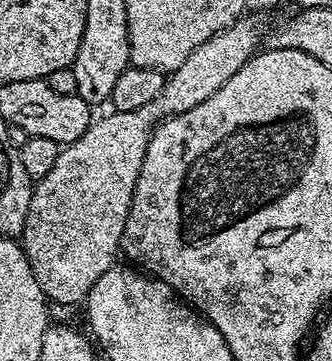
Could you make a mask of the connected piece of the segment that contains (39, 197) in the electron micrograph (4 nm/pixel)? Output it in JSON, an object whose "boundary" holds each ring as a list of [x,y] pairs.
{"boundary":[[[241,18],[232,23],[232,27],[214,34],[182,66],[167,73],[162,94],[154,98],[154,102],[146,102],[138,110],[118,112],[109,111],[109,116],[93,119],[92,125],[72,144],[63,145],[58,154],[58,162],[50,169],[46,178],[35,181],[30,210],[26,214],[22,247],[26,258],[30,262],[30,270],[34,270],[34,278],[38,278],[38,286],[42,286],[44,299],[52,304],[67,304],[75,306],[76,303],[87,301],[90,290],[106,270],[117,263],[118,253],[121,251],[120,243],[126,226],[126,218],[130,214],[130,202],[134,198],[134,186],[138,182],[138,174],[142,170],[142,158],[146,158],[146,146],[150,142],[152,133],[157,124],[167,120],[170,116],[177,116],[186,110],[194,110],[198,102],[206,102],[210,94],[218,94],[242,66],[255,56],[262,44],[262,32],[252,18]]]}

